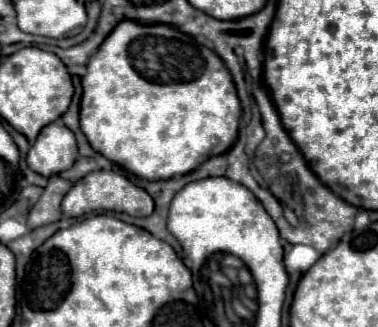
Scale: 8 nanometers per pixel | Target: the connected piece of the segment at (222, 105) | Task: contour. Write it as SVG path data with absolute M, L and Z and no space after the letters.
M121 20L111 30L111 36L107 36L107 40L103 40L103 44L97 48L95 56L91 56L91 60L87 62L87 74L81 78L81 86L83 86L81 132L87 136L93 150L97 150L107 160L115 162L123 170L131 172L131 174L135 174L139 178L169 180L173 176L187 174L187 172L195 170L199 164L203 164L205 160L227 152L233 146L233 142L237 140L239 118L241 118L241 102L237 98L237 90L235 90L233 78L231 78L227 66L223 64L223 60L213 50L209 50L207 46L195 42L191 36L179 32L177 28L171 28L171 24L135 24L135 20Z

